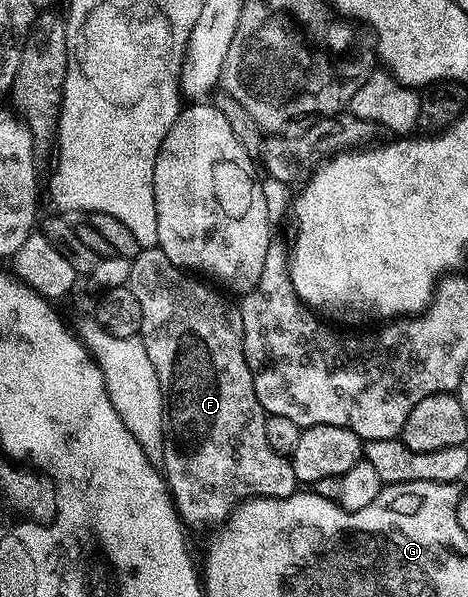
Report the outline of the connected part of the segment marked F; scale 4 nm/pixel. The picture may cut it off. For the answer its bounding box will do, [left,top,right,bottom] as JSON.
[128,247,300,526]

